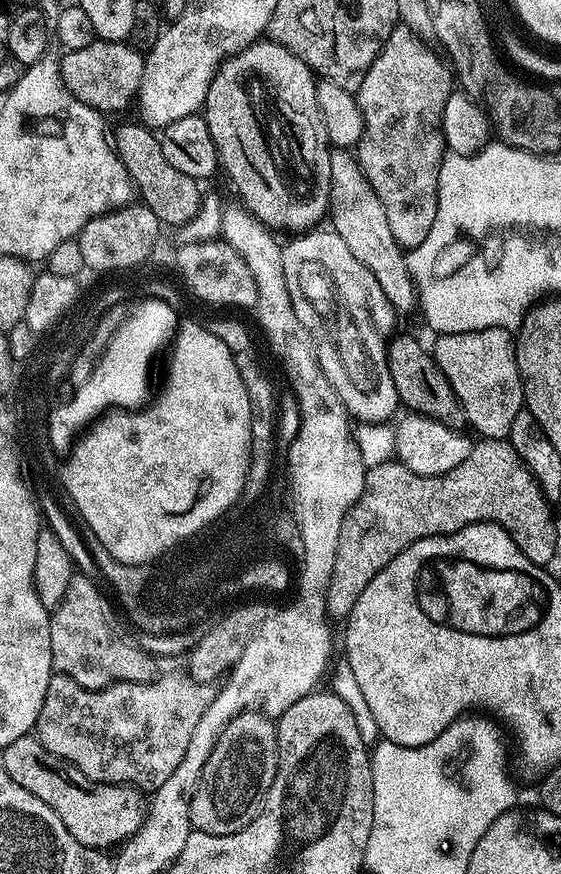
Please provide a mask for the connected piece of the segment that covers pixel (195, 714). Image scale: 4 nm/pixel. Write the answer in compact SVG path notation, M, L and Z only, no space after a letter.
M54 674L50 678L50 686L46 686L46 699L42 701L34 735L46 750L50 750L50 754L73 764L94 782L155 790L170 778L170 774L174 774L178 762L182 762L186 746L194 734L194 726L198 726L198 718L202 718L213 697L205 685L181 676L172 676L169 680L160 678L147 684L112 684L109 688L93 690L78 686L78 682L69 676Z

